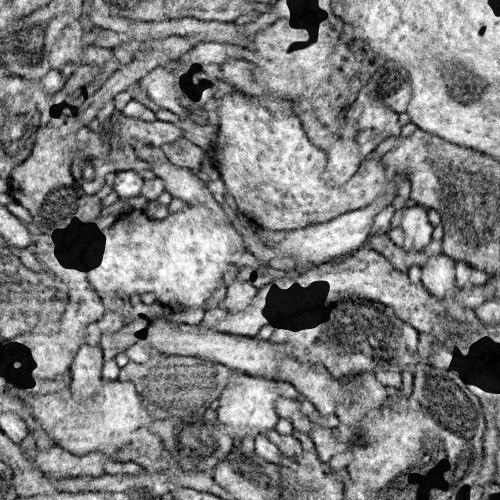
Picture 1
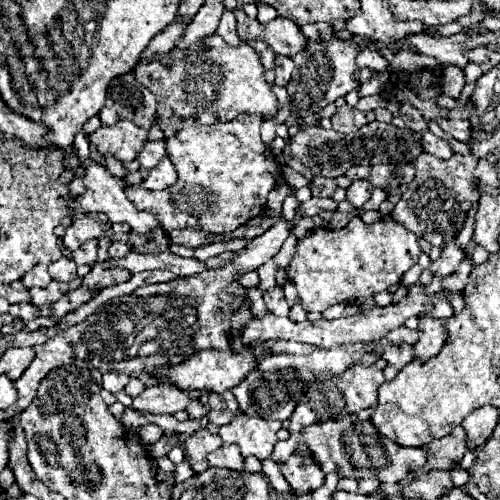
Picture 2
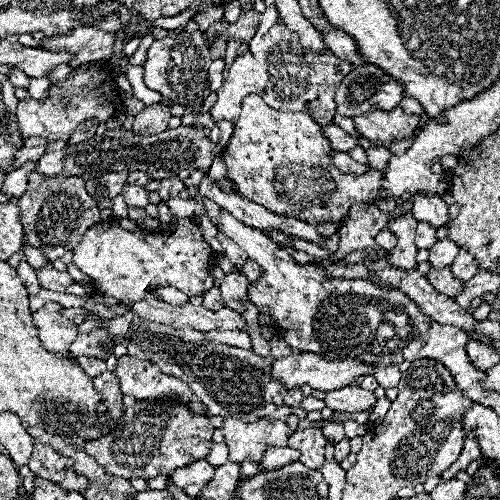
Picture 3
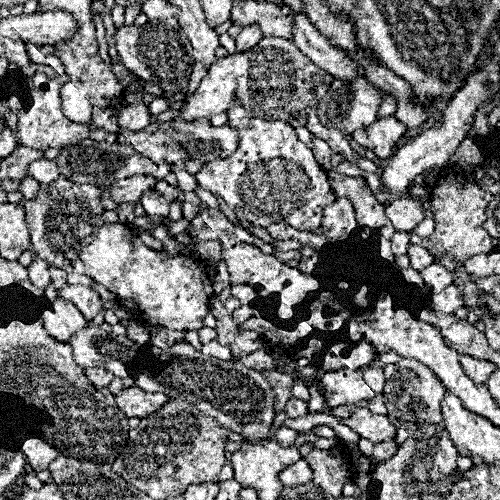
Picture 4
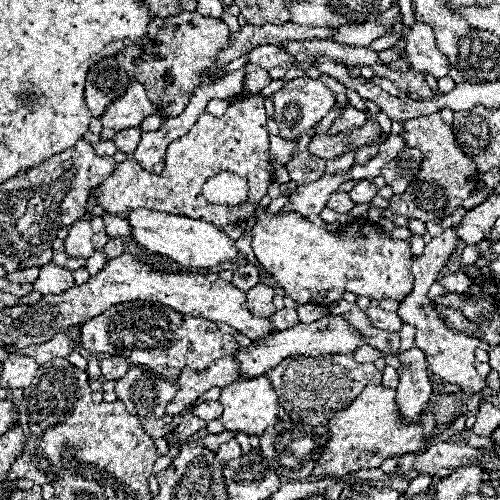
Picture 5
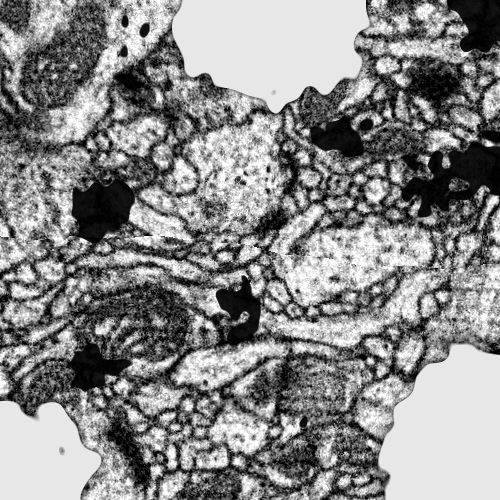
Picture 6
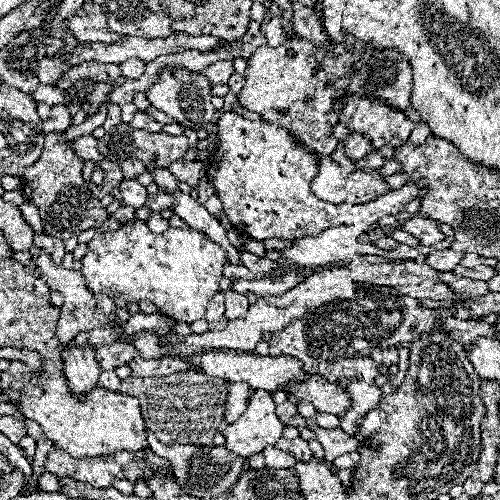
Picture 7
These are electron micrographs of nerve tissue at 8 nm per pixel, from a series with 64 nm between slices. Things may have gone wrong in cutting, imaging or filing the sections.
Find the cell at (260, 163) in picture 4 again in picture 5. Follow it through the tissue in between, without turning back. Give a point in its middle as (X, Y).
(237, 142)

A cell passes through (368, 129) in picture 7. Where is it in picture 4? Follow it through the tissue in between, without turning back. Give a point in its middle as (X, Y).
(382, 137)

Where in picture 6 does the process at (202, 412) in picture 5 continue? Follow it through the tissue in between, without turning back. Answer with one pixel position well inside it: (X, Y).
(204, 406)

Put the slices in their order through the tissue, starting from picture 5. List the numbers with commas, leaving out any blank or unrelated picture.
5, 1, 7, 6, 2, 3, 4

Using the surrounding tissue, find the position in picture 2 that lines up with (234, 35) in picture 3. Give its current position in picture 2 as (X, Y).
(265, 35)

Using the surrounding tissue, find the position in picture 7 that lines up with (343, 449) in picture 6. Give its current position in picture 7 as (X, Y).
(148, 464)

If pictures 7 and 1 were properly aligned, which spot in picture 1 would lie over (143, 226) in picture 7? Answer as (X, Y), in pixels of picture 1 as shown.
(140, 216)

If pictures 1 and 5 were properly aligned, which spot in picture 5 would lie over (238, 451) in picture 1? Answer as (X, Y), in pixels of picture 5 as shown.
(255, 459)

